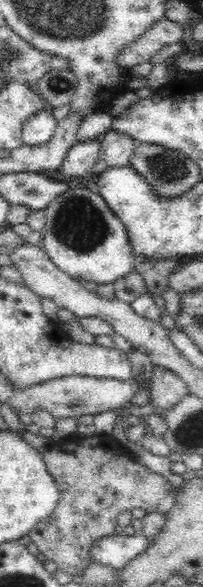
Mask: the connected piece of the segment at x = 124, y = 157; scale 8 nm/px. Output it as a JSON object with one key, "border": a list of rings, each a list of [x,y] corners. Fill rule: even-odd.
{"border":[[[112,128],[99,137],[99,140],[99,160],[105,161],[108,167],[130,165],[137,143],[127,136],[127,134],[120,133]]]}

